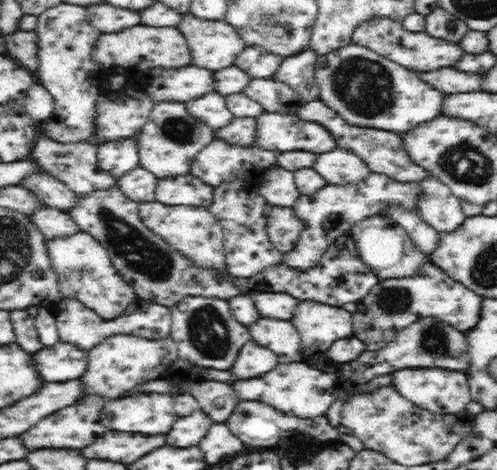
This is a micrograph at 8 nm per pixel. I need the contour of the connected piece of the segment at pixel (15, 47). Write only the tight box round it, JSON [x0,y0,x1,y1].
[5,30,40,74]

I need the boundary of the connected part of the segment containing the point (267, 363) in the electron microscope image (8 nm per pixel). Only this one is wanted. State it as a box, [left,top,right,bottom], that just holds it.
[230,340,278,379]

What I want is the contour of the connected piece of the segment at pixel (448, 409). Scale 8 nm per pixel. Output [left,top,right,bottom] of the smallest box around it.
[391,368,472,413]

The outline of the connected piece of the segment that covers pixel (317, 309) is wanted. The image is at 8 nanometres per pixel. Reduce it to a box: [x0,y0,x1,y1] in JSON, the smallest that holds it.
[294,301,354,354]

